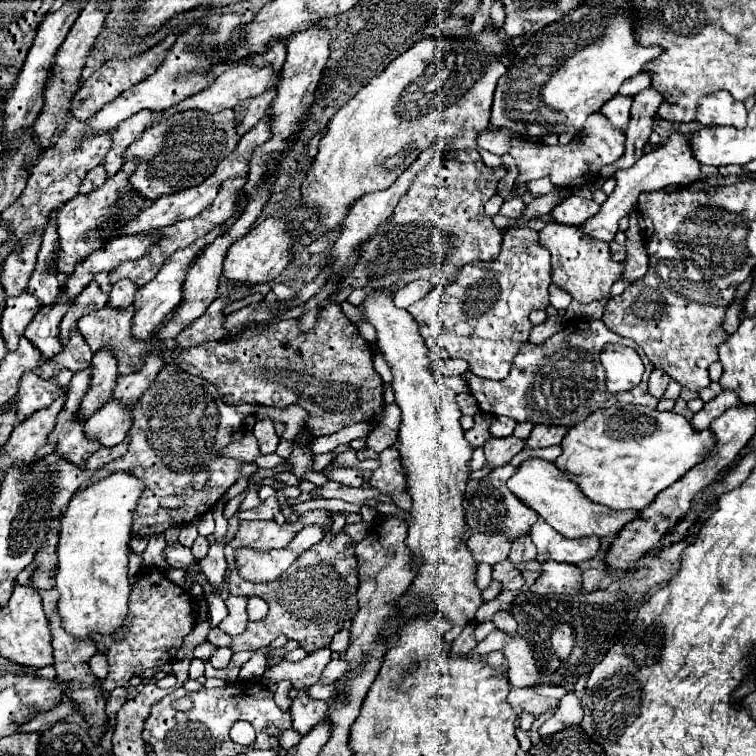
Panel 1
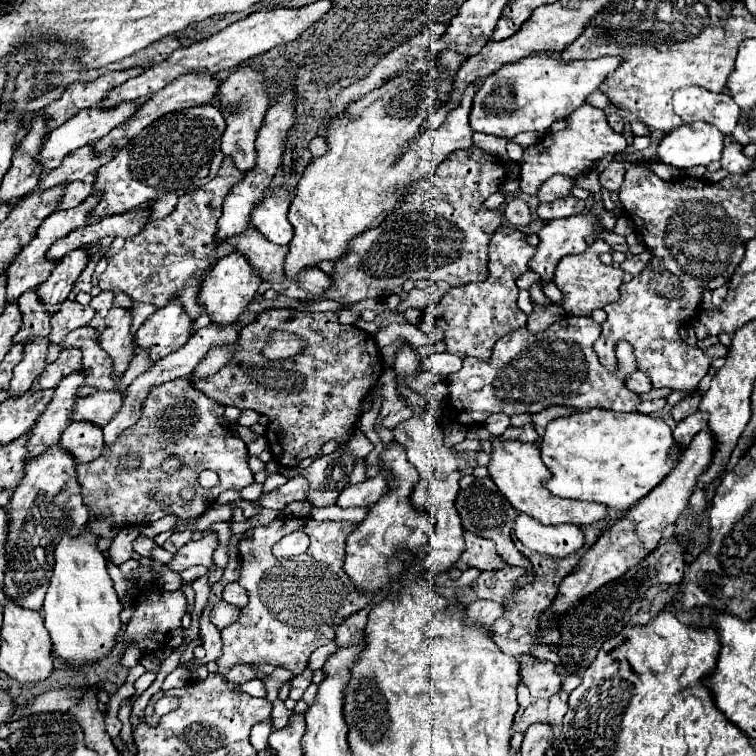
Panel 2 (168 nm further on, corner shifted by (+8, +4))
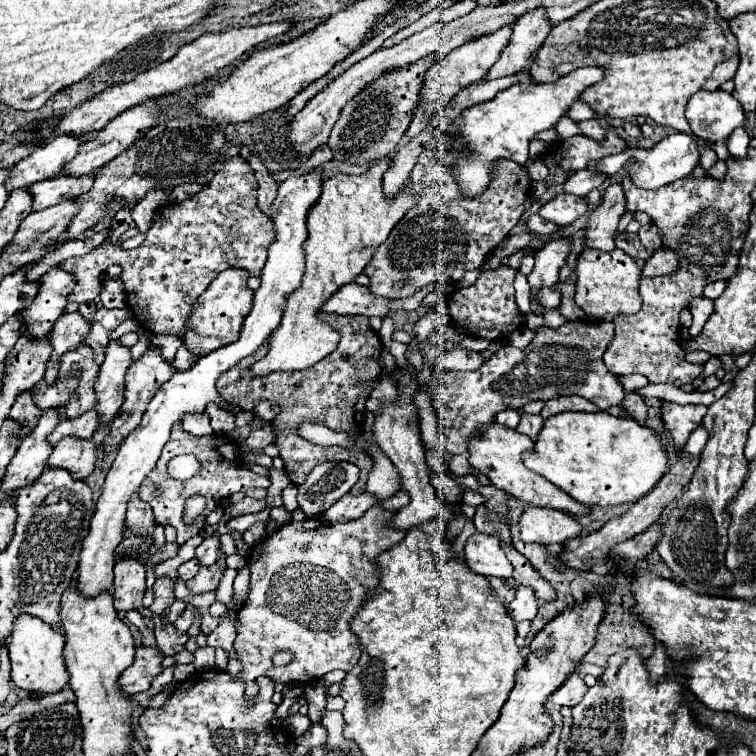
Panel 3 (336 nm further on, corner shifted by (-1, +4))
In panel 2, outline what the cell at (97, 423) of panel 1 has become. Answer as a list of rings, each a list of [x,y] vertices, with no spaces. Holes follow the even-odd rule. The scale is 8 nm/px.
[[[68,424],[62,432],[60,446],[76,460],[76,464],[92,462],[100,456],[104,438],[102,430],[94,424]]]

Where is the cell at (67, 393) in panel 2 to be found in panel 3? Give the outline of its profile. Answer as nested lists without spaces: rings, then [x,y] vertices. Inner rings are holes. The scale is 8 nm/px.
[[[63,408],[61,412],[43,412],[37,426],[33,428],[33,432],[29,432],[29,436],[25,436],[15,458],[7,466],[7,474],[1,484],[3,492],[9,494],[15,492],[17,488],[31,484],[47,468],[49,452],[53,452],[55,448],[53,444],[49,444],[47,436],[61,422],[61,418],[63,418]]]

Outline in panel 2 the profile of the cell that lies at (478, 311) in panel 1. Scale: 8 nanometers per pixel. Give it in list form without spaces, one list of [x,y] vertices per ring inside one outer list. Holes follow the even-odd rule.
[[[500,226],[490,240],[488,278],[476,284],[450,288],[444,294],[444,298],[440,300],[440,308],[442,308],[442,318],[446,322],[444,342],[450,354],[462,358],[474,356],[480,360],[488,360],[492,356],[492,346],[498,338],[506,336],[508,332],[520,326],[526,326],[526,314],[516,306],[518,298],[516,278],[528,272],[528,260],[532,258],[532,252],[536,252],[536,248],[526,244],[524,232],[512,226]]]

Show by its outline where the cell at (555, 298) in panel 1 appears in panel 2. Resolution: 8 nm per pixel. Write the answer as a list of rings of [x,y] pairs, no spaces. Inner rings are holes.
[[[594,214],[586,216],[570,216],[548,222],[540,232],[540,244],[536,248],[536,254],[528,262],[528,268],[536,274],[540,274],[542,282],[554,278],[556,264],[566,254],[580,254],[586,250],[584,238],[588,234],[600,234],[602,228],[598,224],[598,218]]]

